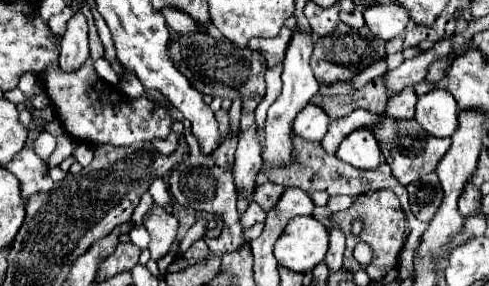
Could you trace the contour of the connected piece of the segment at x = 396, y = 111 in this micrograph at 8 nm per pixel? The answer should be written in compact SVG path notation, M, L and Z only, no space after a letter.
M409 86L403 92L399 92L397 96L391 96L385 114L391 118L413 118L413 108L415 108L417 100L419 100L419 96L417 96L415 88Z

